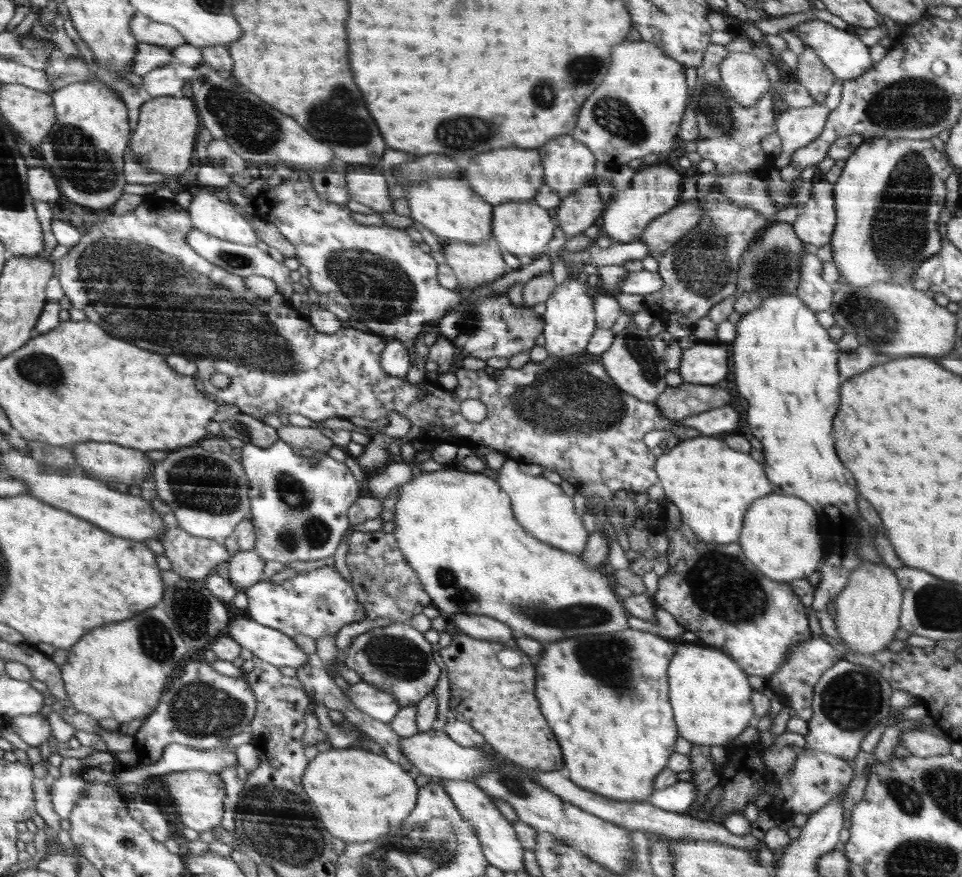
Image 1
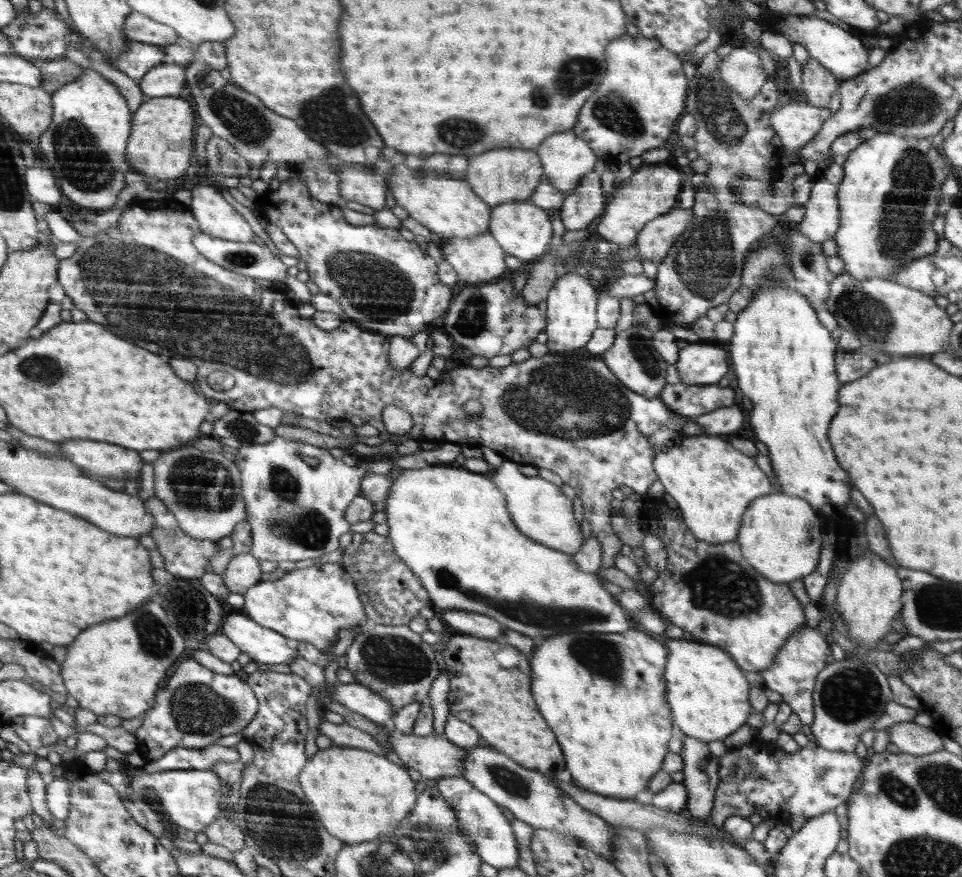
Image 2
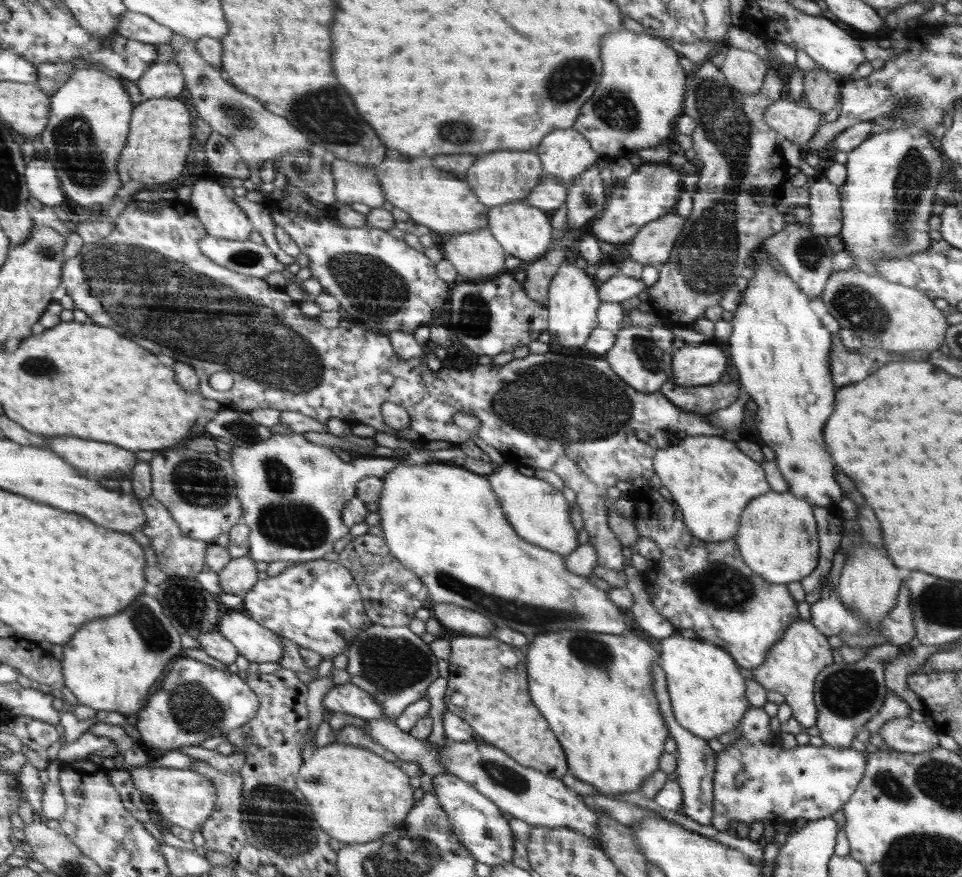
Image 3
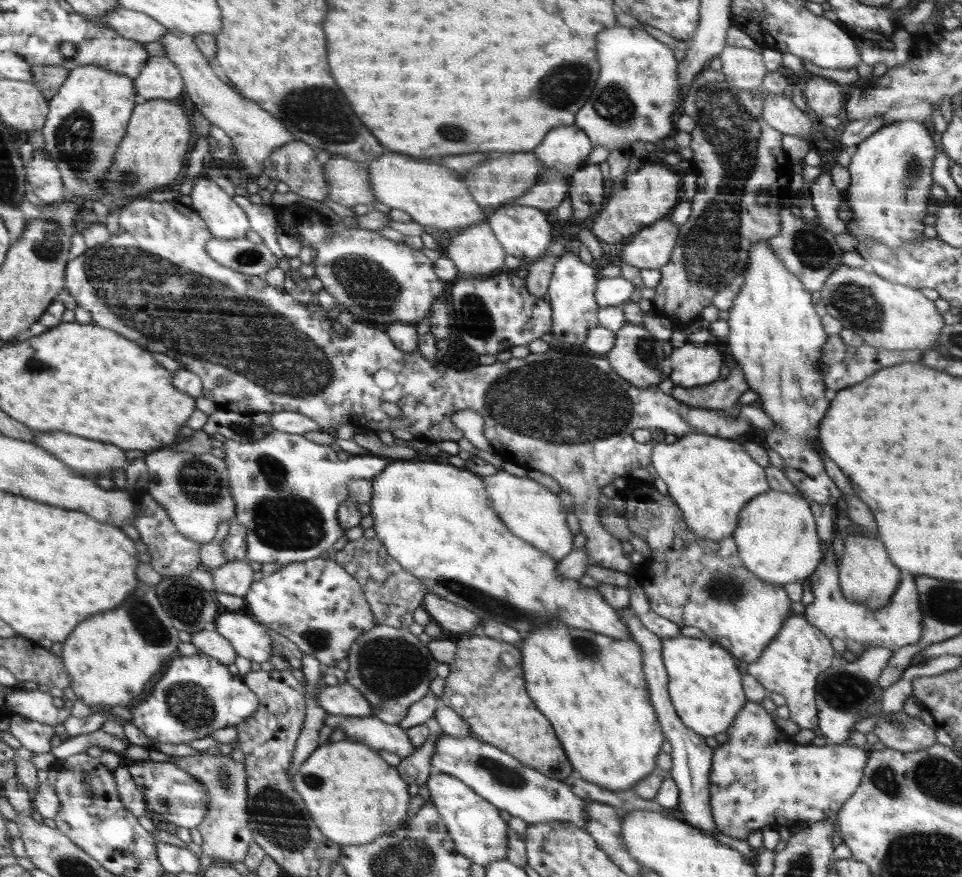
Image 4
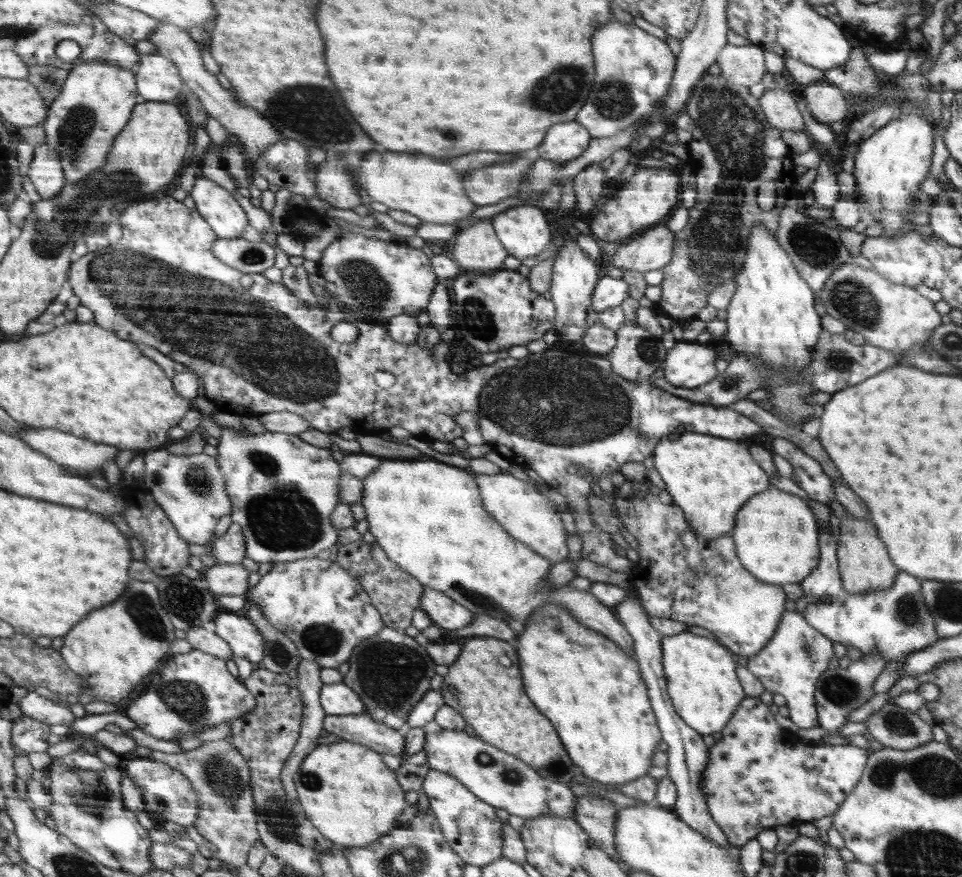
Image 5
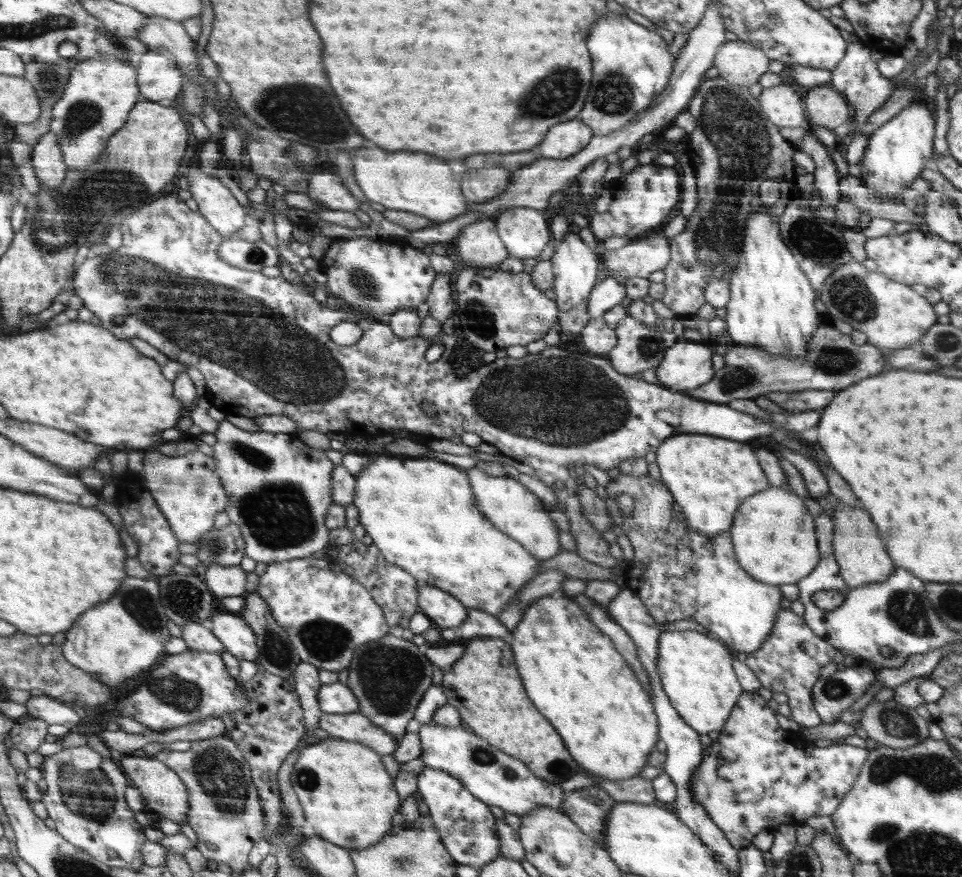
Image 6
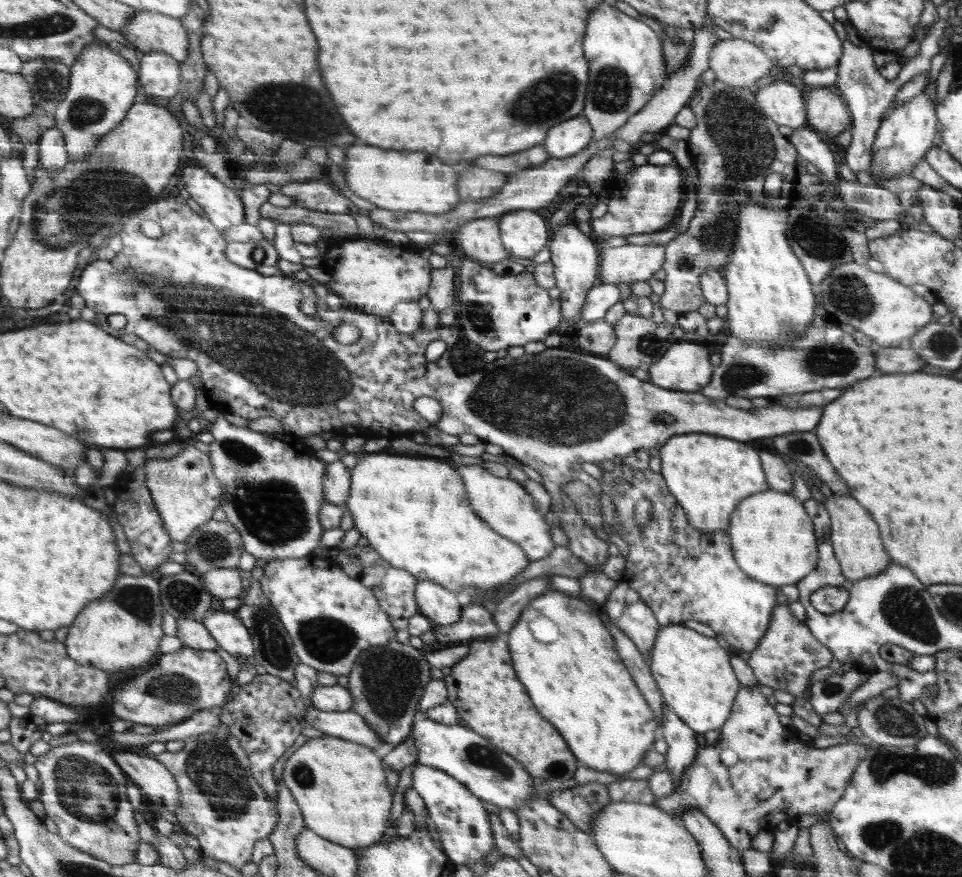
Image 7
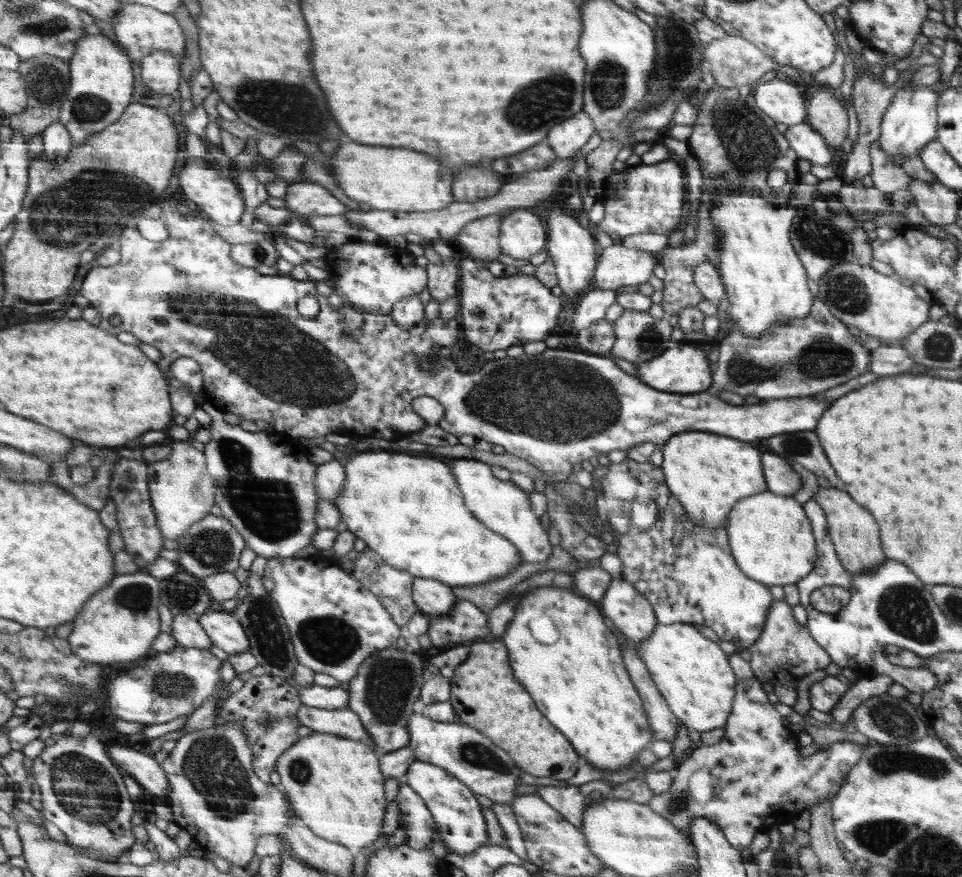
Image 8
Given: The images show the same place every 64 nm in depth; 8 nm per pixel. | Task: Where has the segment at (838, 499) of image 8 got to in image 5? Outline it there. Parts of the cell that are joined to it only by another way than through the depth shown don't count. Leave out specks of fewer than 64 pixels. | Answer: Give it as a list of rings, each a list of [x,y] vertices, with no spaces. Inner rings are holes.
[[[850,513],[840,519],[840,535],[837,542],[838,570],[842,579],[842,587],[849,595],[866,593],[876,589],[888,589],[898,575],[892,558],[886,552],[886,546],[878,538],[876,526],[870,520],[856,520]]]

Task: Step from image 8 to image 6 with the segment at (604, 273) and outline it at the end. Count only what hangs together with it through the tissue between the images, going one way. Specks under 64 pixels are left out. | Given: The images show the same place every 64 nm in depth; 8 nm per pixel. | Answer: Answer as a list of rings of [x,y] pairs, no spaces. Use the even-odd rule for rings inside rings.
[[[657,232],[656,235],[646,236],[644,239],[632,240],[626,246],[618,250],[603,251],[604,266],[608,270],[608,277],[614,277],[615,274],[628,279],[636,276],[637,278],[648,279],[653,272],[662,271],[671,260],[670,242],[663,238],[663,232]]]

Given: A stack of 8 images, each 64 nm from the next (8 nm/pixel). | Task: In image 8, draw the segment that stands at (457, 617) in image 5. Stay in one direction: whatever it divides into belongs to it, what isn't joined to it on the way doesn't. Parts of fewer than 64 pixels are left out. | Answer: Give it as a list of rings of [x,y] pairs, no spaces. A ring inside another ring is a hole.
[[[414,577],[412,598],[422,612],[434,619],[450,613],[459,600],[448,585],[439,580],[422,577]]]

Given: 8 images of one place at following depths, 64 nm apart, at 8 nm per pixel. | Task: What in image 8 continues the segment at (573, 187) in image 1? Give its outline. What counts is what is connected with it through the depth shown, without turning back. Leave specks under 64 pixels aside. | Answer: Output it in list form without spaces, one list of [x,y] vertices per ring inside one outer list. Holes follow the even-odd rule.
[[[586,111],[572,115],[548,133],[548,144],[558,158],[564,160],[574,155],[590,140],[595,131],[595,123]]]

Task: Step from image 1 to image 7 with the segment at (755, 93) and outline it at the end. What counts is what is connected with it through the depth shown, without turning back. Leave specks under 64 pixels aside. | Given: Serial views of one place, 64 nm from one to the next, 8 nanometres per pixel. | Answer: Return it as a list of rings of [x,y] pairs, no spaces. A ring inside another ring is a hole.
[[[720,39],[710,49],[710,70],[716,74],[715,80],[732,87],[758,85],[758,80],[766,76],[776,64],[762,54],[759,46],[746,39]]]

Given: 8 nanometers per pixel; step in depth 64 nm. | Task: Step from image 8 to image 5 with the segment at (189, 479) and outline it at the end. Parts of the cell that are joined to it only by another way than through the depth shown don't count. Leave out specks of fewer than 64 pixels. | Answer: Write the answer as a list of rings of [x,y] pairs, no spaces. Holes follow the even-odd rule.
[[[160,448],[146,452],[147,483],[150,495],[160,503],[172,519],[180,536],[190,543],[208,545],[216,536],[220,518],[231,515],[232,498],[227,490],[227,478],[222,472],[219,459],[208,454],[172,454]]]

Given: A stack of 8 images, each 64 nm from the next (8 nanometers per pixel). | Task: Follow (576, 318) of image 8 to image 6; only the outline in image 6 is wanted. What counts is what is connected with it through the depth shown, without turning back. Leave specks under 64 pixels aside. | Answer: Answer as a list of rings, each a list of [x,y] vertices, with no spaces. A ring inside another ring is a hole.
[[[608,277],[592,290],[588,301],[588,316],[597,319],[604,316],[613,306],[622,302],[626,296],[624,285],[620,285],[614,278]]]

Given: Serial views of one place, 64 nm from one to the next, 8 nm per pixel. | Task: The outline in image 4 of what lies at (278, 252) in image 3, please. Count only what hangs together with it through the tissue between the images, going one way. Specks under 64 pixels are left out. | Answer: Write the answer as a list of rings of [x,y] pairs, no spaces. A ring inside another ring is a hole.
[[[235,195],[236,203],[244,208],[244,213],[250,220],[250,228],[264,240],[265,246],[279,259],[289,259],[279,248],[276,232],[280,226],[275,218],[274,208],[250,202],[246,196]]]

